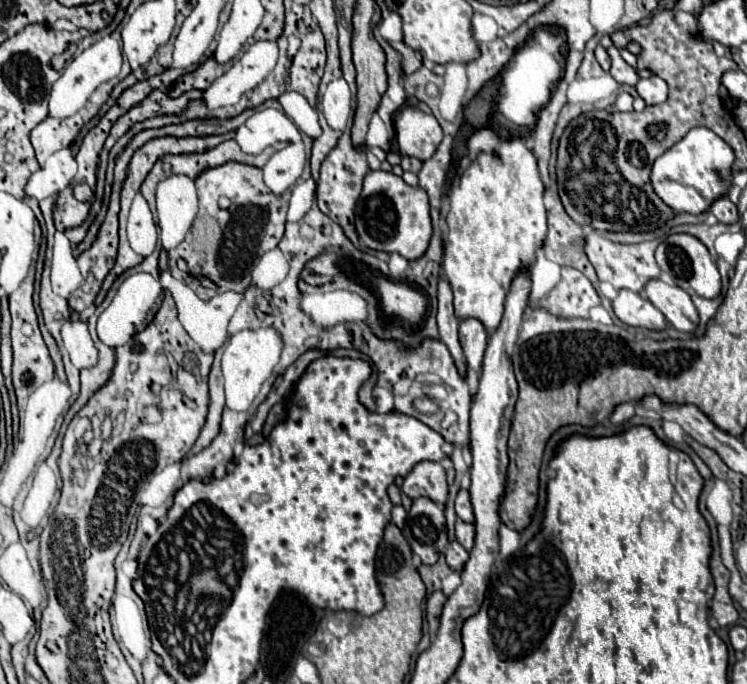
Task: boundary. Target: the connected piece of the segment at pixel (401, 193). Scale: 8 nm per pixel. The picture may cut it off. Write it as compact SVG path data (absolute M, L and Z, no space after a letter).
M370 170L364 178L364 190L356 204L356 232L372 250L398 252L406 260L420 258L430 242L430 204L420 186L408 186L400 176L384 170Z

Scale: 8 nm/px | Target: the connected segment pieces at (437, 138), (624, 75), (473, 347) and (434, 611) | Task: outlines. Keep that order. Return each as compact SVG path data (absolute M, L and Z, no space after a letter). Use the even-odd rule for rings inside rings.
M404 106L404 110L400 108L394 118L398 148L402 156L414 156L424 162L442 142L442 128L432 114L406 108L410 106Z
M608 48L608 54L612 58L612 66L610 66L610 76L618 82L618 84L628 84L628 86L634 86L638 82L638 72L636 68L628 66L622 56L620 56L620 50L618 48Z
M474 318L460 322L460 344L464 348L468 368L480 374L484 350L488 344L488 334L484 334L484 326L480 326L480 322L476 322Z
M434 592L428 596L426 602L426 618L428 618L428 626L430 626L430 634L438 632L438 624L440 624L440 614L442 614L442 606L446 602L446 596L442 592Z

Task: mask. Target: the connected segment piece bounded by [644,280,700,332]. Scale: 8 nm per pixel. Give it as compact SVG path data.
M652 280L644 288L648 300L668 318L668 322L680 330L680 332L694 332L700 318L698 312L692 304L692 298L686 290L662 282L662 280Z

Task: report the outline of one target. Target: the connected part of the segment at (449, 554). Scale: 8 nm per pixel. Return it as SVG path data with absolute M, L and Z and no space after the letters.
M450 542L448 550L446 550L446 562L448 562L448 566L454 572L462 572L466 560L468 560L468 552L458 542Z

